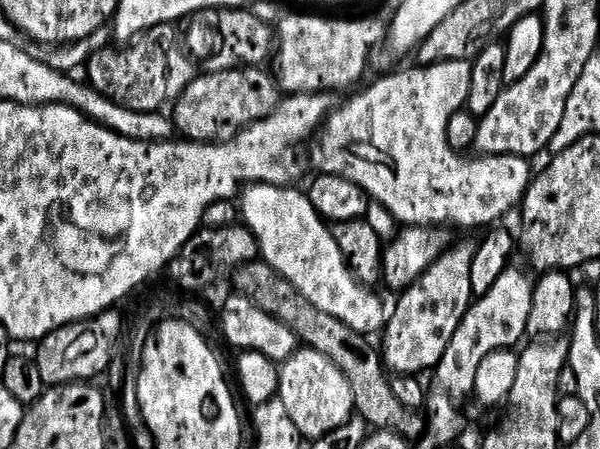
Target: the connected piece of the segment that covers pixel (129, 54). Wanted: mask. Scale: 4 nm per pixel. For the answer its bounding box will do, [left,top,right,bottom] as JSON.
[86,24,196,112]

